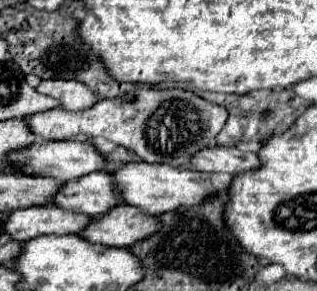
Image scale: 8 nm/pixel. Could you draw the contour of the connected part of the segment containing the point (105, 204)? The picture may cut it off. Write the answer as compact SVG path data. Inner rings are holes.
M104 170L66 182L52 198L54 206L86 216L100 216L120 202L120 196L114 194L114 182Z

